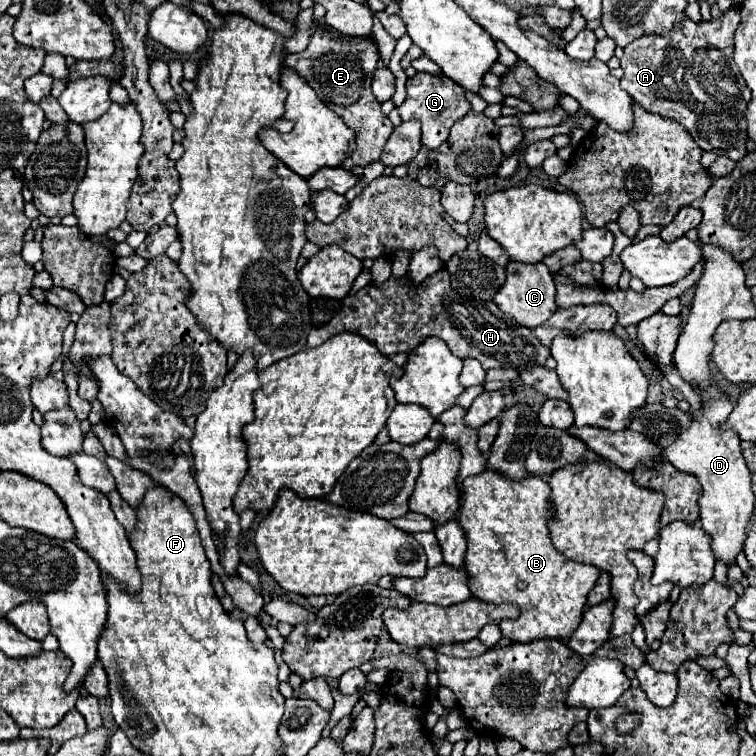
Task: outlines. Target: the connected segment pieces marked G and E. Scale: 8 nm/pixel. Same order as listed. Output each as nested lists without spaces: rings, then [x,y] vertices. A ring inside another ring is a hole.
[[[417,72],[413,78],[407,80],[407,98],[397,110],[403,120],[419,120],[421,122],[421,126],[423,126],[421,140],[427,148],[439,148],[447,140],[449,128],[471,110],[471,104],[465,98],[463,88],[459,84],[453,84],[453,80],[449,80],[447,76]]]
[[[315,30],[311,36],[309,46],[299,54],[289,54],[285,60],[285,66],[293,68],[319,96],[319,100],[333,112],[337,112],[347,126],[351,126],[357,134],[357,148],[349,156],[349,160],[343,164],[345,170],[353,170],[353,166],[367,166],[375,160],[379,160],[383,146],[387,138],[393,132],[393,124],[389,118],[381,112],[381,104],[371,94],[371,80],[373,72],[379,66],[379,50],[377,44],[371,46],[367,40],[367,48],[357,50],[359,46],[349,46],[345,40],[329,36],[325,30]]]

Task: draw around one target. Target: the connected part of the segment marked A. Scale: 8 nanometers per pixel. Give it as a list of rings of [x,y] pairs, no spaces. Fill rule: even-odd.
[[[731,6],[729,10],[721,12],[721,18],[717,20],[693,22],[685,18],[665,34],[641,36],[633,40],[633,44],[625,46],[625,54],[621,58],[621,68],[625,72],[621,78],[621,88],[633,100],[637,100],[647,112],[671,118],[685,126],[685,130],[693,136],[703,152],[715,152],[717,156],[727,156],[735,162],[747,154],[747,122],[743,118],[747,100],[743,98],[743,90],[739,88],[739,72],[735,70],[737,64],[733,60],[733,32],[739,20],[739,6]]]

